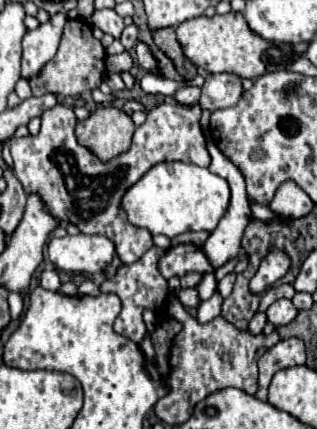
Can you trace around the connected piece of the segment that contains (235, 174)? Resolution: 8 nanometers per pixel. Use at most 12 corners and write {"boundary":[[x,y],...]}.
{"boundary":[[207,143],[209,171],[231,187],[229,211],[201,245],[217,269],[239,253],[251,217],[241,171]]}

